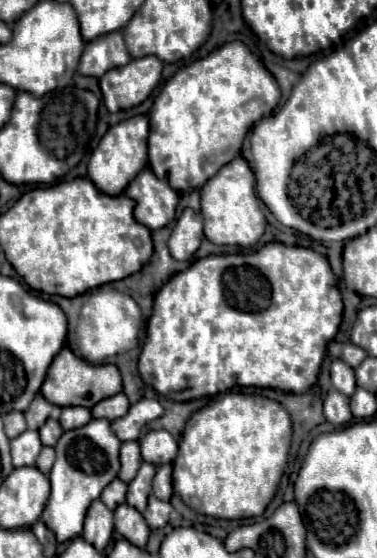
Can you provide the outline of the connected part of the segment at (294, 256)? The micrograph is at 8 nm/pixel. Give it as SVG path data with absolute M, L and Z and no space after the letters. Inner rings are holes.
M268 243L262 249L254 253L240 253L240 255L208 255L204 259L198 259L192 263L186 271L176 273L156 295L152 317L148 319L148 335L146 335L146 347L142 347L140 359L138 359L138 371L146 385L154 387L162 397L172 401L192 401L200 397L210 397L224 393L232 387L264 387L264 389L280 389L288 393L306 393L318 379L322 359L326 355L328 341L338 333L342 321L342 297L334 279L334 273L330 269L330 263L324 255L304 249L304 247L288 247L282 243Z

